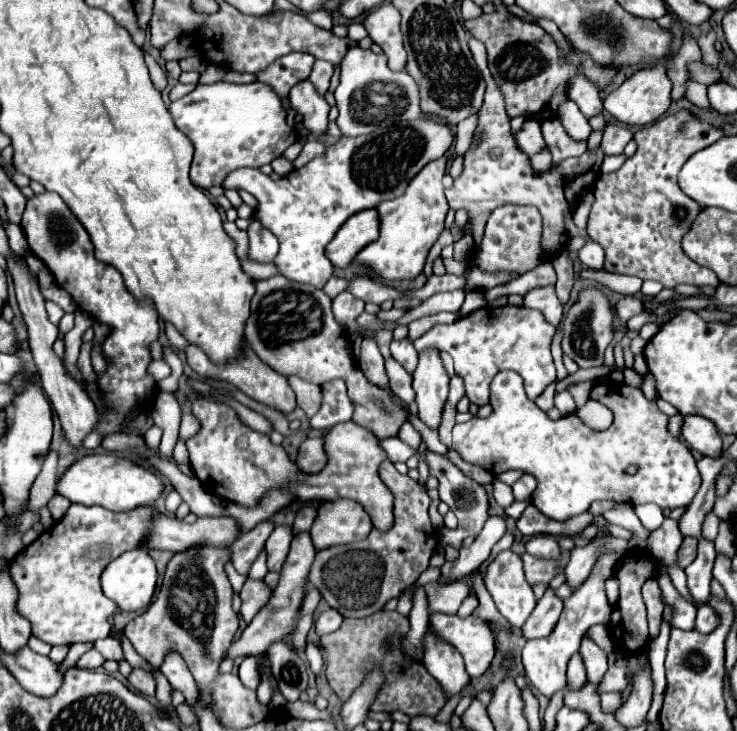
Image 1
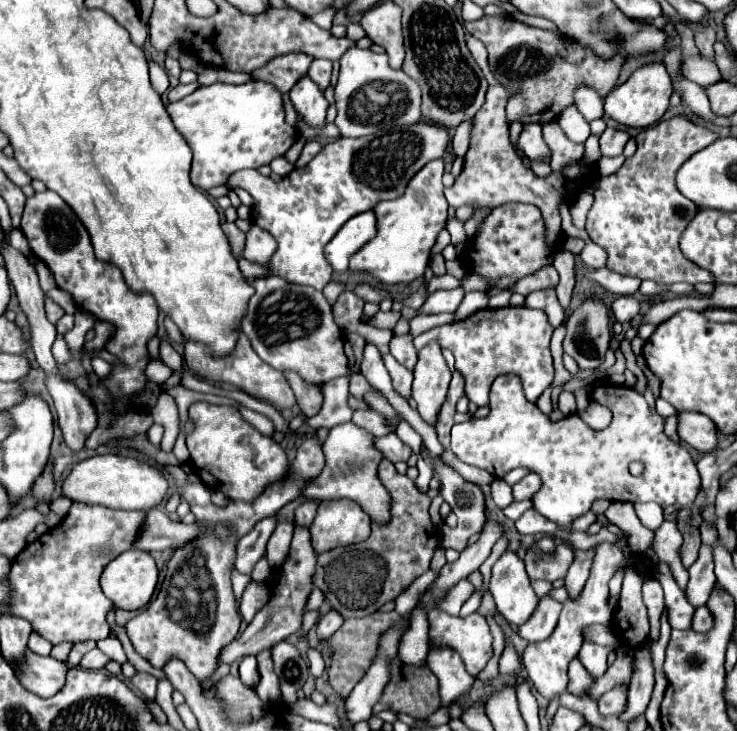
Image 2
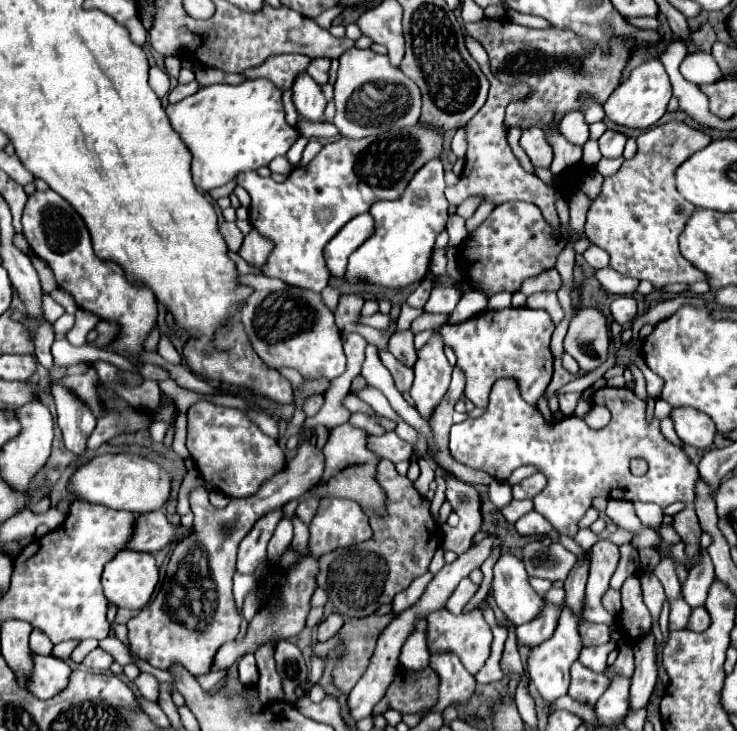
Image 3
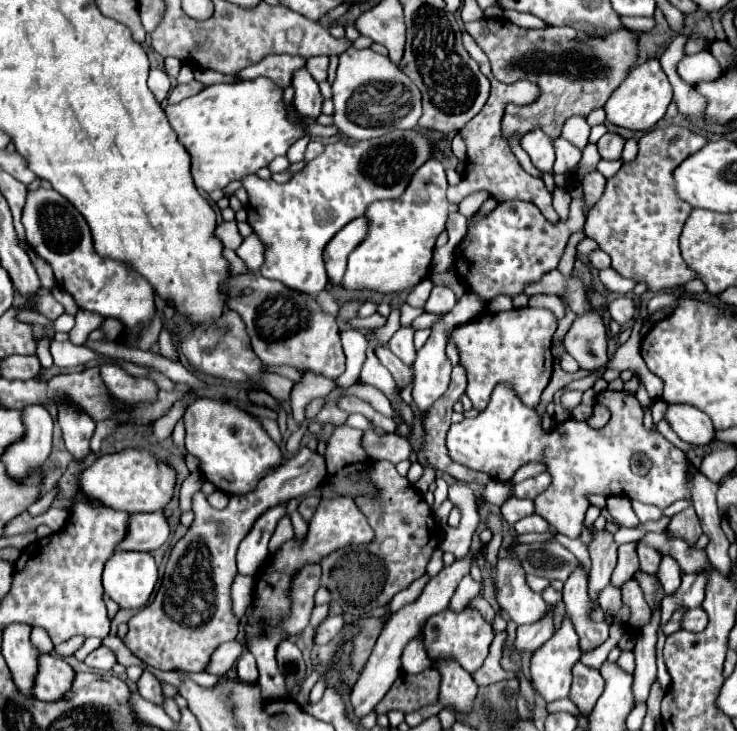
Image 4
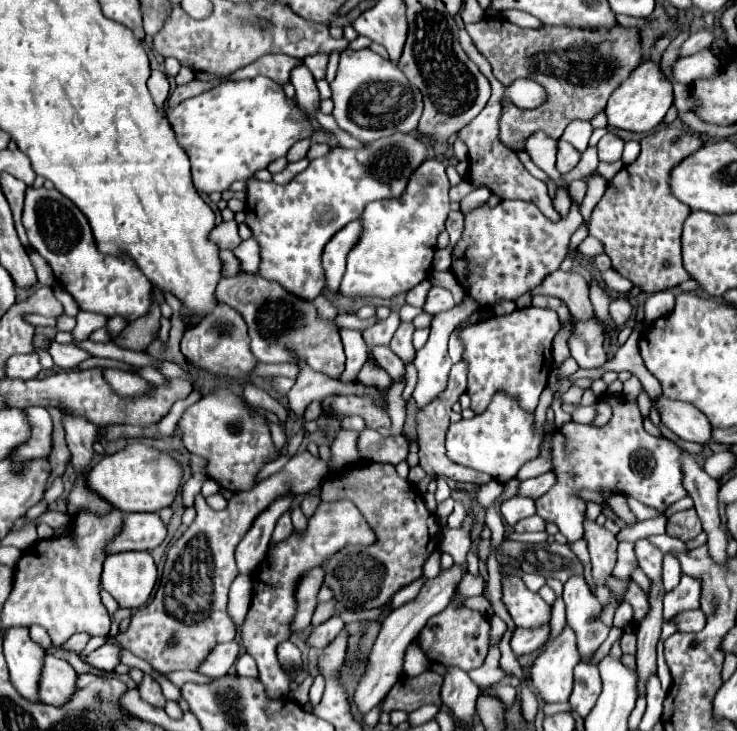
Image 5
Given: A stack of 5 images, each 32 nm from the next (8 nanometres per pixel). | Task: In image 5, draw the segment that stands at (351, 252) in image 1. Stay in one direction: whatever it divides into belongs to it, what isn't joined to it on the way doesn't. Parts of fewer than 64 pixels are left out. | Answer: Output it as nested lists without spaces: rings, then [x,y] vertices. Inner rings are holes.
[[[350,222],[344,226],[344,230],[336,232],[334,238],[324,246],[322,254],[322,268],[324,268],[324,280],[328,292],[336,294],[338,286],[344,276],[344,266],[346,266],[346,254],[350,246],[356,244],[356,238],[360,236],[360,222]]]

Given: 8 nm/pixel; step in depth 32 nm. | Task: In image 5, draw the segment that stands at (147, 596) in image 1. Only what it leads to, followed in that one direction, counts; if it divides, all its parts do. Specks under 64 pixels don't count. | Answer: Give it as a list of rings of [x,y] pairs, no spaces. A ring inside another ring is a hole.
[[[120,552],[106,556],[100,582],[118,604],[126,604],[120,608],[140,608],[148,602],[156,576],[150,552]]]

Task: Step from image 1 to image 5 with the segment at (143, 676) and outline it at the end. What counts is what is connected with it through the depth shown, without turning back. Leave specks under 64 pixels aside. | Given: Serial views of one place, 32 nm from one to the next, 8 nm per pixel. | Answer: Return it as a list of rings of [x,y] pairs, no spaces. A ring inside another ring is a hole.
[[[144,676],[142,684],[140,684],[140,698],[148,704],[152,704],[154,708],[164,708],[166,704],[166,698],[162,696],[162,690],[160,690],[160,684],[150,678],[150,676]]]

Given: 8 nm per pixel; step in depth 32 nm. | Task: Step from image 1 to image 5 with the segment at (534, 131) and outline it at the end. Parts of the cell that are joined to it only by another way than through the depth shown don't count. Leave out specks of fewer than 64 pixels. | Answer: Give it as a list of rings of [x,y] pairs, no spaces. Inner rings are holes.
[[[544,132],[532,134],[532,138],[526,142],[526,152],[532,156],[532,160],[543,171],[550,174],[550,178],[556,182],[558,187],[569,192],[567,184],[560,184],[561,174],[556,169],[556,152],[558,152],[558,142]]]

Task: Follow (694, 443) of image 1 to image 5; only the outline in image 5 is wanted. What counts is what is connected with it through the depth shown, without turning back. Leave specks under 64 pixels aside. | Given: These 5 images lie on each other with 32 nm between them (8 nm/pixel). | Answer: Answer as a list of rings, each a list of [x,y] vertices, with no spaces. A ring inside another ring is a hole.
[[[664,394],[652,400],[652,406],[660,412],[662,424],[670,428],[680,440],[706,444],[710,440],[710,422],[708,418],[696,410],[696,406],[680,400],[670,400]]]

